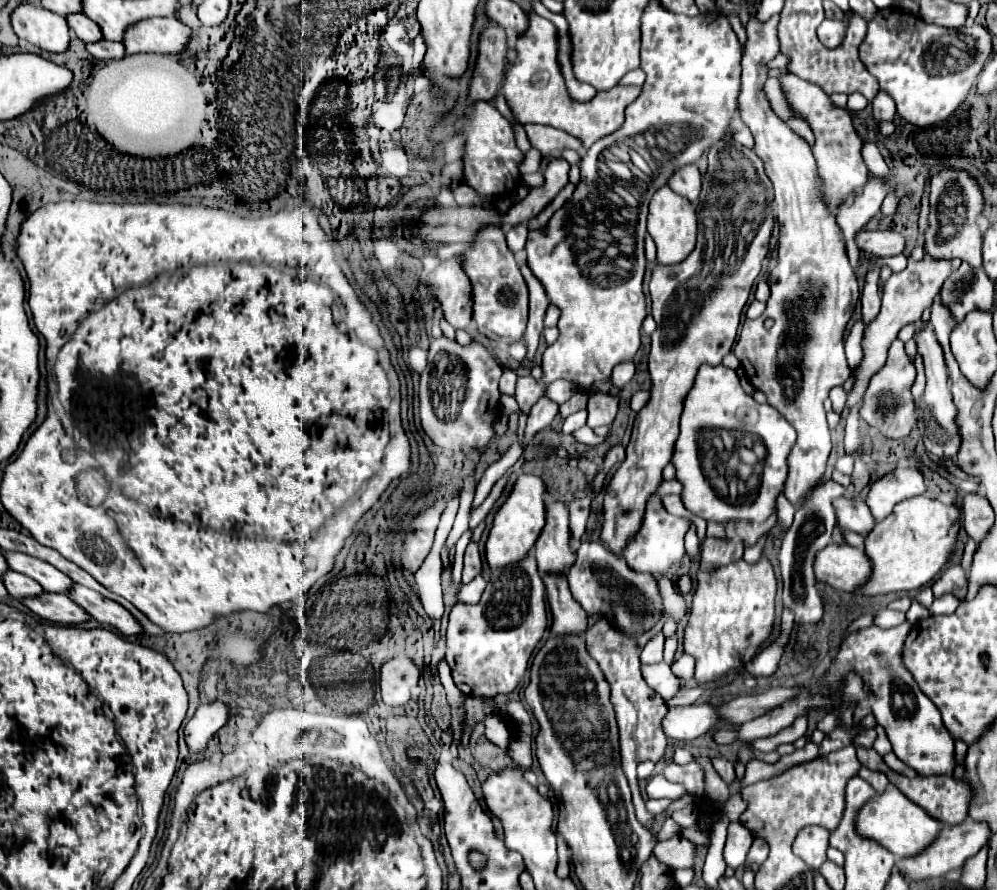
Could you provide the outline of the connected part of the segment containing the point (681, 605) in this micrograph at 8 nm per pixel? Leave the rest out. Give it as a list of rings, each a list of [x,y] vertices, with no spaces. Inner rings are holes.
[[[656,576],[655,579],[658,581],[659,591],[662,596],[663,610],[670,612],[670,616],[676,621],[679,620],[686,611],[688,612],[688,607],[680,592],[678,594],[673,580],[664,576]]]

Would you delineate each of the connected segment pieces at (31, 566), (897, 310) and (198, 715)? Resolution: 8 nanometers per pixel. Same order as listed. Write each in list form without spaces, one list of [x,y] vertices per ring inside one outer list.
[[[4,553],[4,557],[6,557],[6,561],[10,561],[12,571],[18,571],[18,573],[24,573],[24,575],[32,577],[48,593],[68,595],[72,585],[74,585],[74,581],[66,573],[58,571],[54,565],[50,565],[46,561],[40,561],[36,557],[24,555],[24,553]]]
[[[924,257],[920,261],[908,259],[908,267],[904,271],[900,271],[900,273],[894,273],[888,279],[888,283],[884,285],[884,293],[882,293],[882,309],[880,309],[878,317],[870,323],[870,327],[864,331],[864,337],[862,337],[864,361],[856,369],[856,387],[854,387],[852,393],[848,393],[846,407],[854,407],[860,401],[862,393],[866,391],[866,385],[868,385],[870,377],[884,365],[888,347],[896,339],[898,331],[904,325],[918,321],[918,317],[922,317],[922,313],[926,309],[931,311],[934,297],[938,295],[940,287],[950,277],[950,273],[960,267],[960,263],[962,263],[960,259],[932,259],[932,257]]]
[[[222,701],[200,703],[194,717],[186,723],[184,735],[192,753],[206,749],[208,739],[228,721],[228,705]]]

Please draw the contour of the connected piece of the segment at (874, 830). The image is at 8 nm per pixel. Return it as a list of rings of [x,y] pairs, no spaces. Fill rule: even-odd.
[[[894,785],[886,789],[886,793],[878,795],[874,801],[868,801],[862,811],[858,813],[858,833],[862,837],[874,837],[874,841],[882,841],[886,849],[890,849],[898,859],[908,859],[924,853],[938,833],[942,831],[942,821],[928,815],[920,805],[914,805],[902,791],[898,791]]]

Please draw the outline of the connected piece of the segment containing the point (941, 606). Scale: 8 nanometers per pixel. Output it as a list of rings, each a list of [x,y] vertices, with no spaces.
[[[943,595],[940,599],[934,599],[930,607],[930,615],[952,615],[958,605],[960,605],[960,600],[953,595]]]

